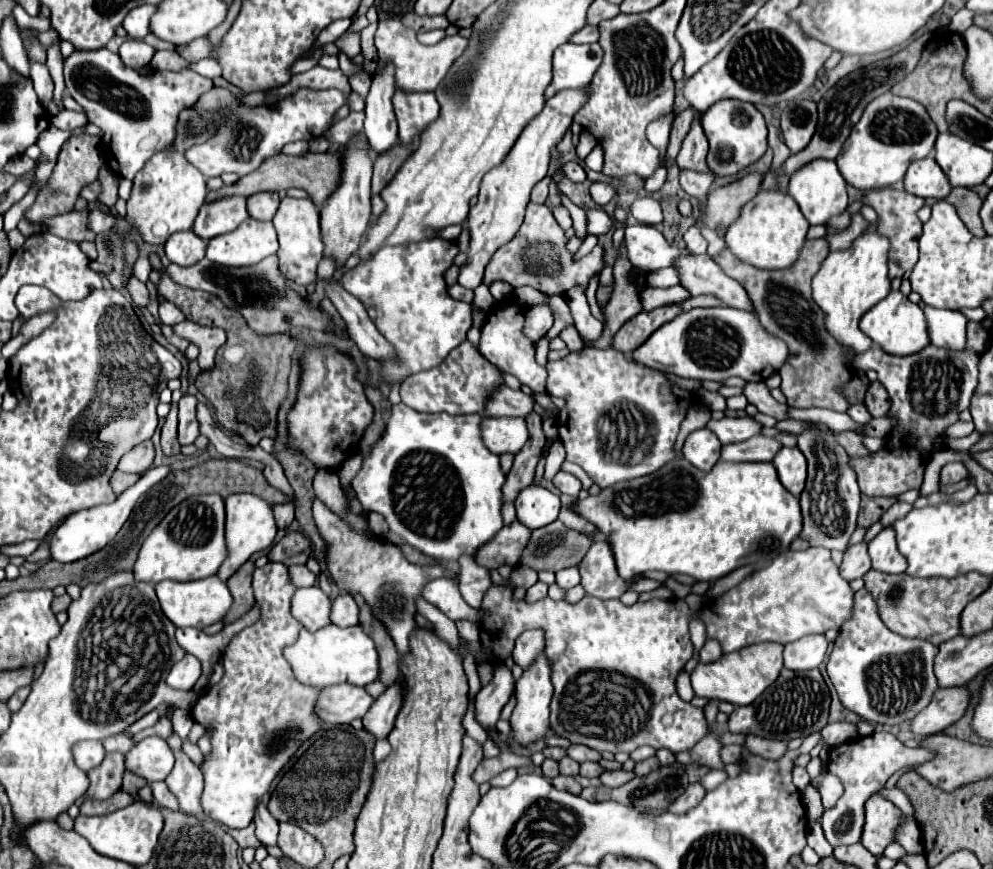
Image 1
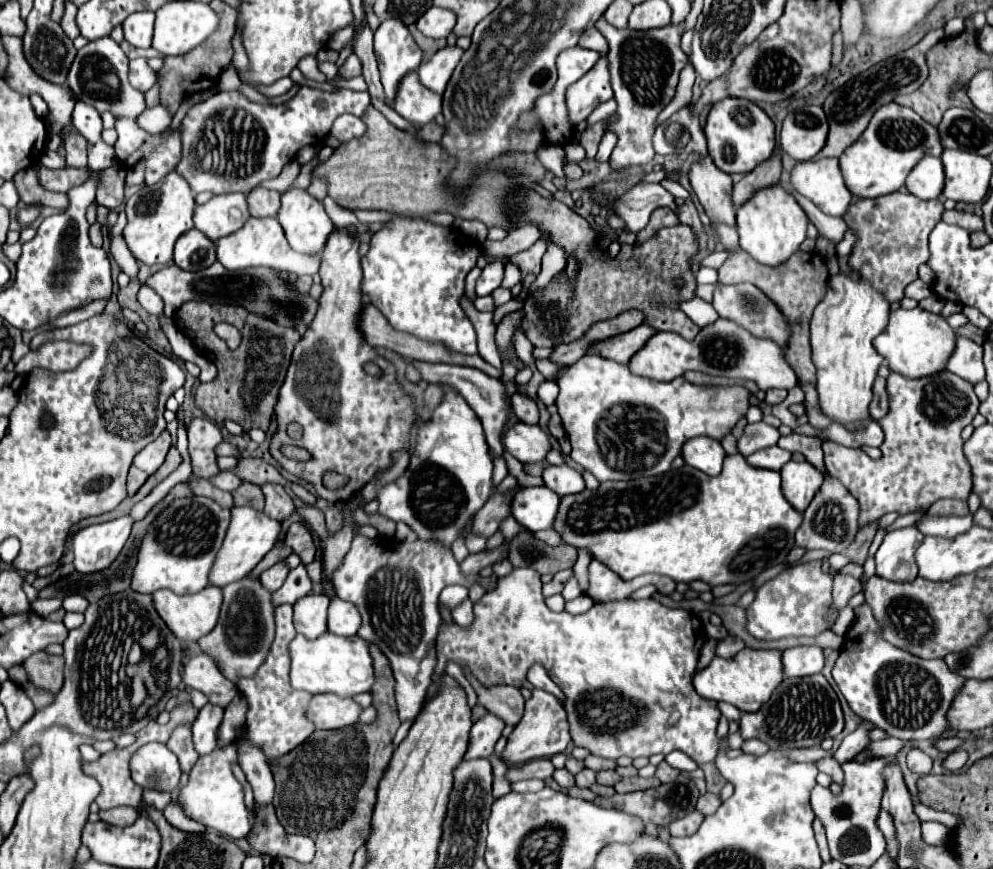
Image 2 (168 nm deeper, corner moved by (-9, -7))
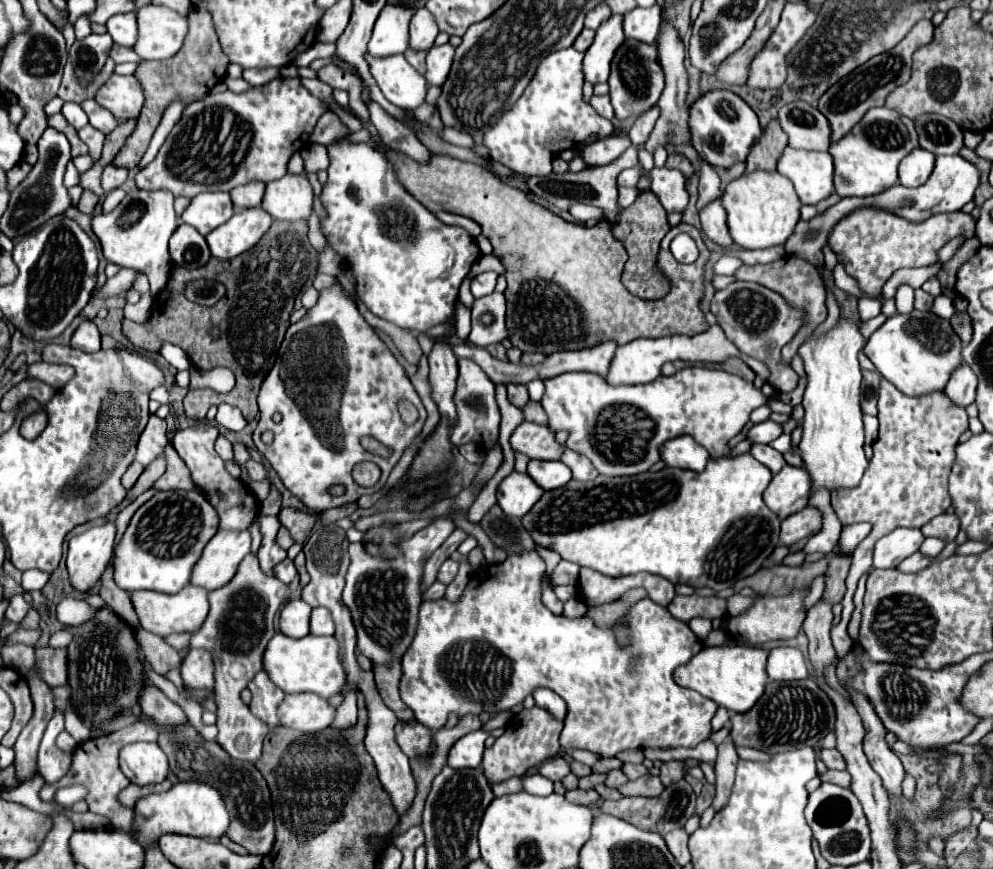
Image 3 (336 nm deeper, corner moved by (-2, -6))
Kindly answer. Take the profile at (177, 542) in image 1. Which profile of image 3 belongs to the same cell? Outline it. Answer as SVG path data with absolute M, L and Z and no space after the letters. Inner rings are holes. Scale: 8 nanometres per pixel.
M167 490L157 492L145 502L135 516L121 544L115 548L115 582L119 588L133 590L157 590L175 594L191 580L193 566L197 564L203 548L219 528L217 510L209 500L195 490Z

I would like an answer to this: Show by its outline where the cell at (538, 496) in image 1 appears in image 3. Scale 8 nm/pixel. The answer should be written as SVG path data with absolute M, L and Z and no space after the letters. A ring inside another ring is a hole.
M511 472L497 488L497 504L507 516L521 518L537 500L543 496L543 490L529 478L529 474Z

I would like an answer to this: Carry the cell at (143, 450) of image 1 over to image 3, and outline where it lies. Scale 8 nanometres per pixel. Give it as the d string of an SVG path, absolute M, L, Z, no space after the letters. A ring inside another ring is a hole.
M151 414L147 428L143 430L139 442L137 442L137 454L135 460L141 462L143 466L151 464L159 454L163 454L165 446L169 444L167 440L167 426L165 420L157 418L155 414Z

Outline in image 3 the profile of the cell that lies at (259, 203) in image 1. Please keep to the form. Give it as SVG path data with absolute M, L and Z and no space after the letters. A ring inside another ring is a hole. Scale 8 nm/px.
M249 182L245 186L237 186L231 192L231 200L235 208L257 208L261 206L265 194L265 184L261 182Z

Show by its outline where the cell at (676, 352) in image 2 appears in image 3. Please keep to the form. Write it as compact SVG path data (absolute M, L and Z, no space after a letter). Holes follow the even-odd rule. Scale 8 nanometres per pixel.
M719 324L709 326L709 330L697 334L697 336L665 336L665 338L637 338L625 346L619 346L611 370L607 374L609 384L647 384L653 382L655 378L661 376L661 366L665 362L673 360L685 360L685 362L711 362L711 364L723 364L729 358L739 358L743 360L763 382L769 378L769 368L761 360L753 360L751 356L745 356L721 330Z

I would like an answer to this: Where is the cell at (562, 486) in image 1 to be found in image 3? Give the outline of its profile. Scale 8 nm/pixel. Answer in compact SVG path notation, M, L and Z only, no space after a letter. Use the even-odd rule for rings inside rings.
M531 460L527 466L527 474L543 488L553 490L561 488L571 480L571 472L563 462L543 462L543 460Z

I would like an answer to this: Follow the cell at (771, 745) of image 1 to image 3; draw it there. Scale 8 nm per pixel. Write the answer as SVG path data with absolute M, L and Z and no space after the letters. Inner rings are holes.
M833 748L833 750L821 750L819 754L817 754L823 762L825 762L825 766L827 768L835 768L835 770L845 770L845 760L843 760L843 756Z

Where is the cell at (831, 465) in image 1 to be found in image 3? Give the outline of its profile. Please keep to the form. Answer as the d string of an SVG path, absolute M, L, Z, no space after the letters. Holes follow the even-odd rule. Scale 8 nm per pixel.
M809 504L803 510L787 516L781 524L781 542L793 546L799 540L811 538L823 530L823 514L817 506Z

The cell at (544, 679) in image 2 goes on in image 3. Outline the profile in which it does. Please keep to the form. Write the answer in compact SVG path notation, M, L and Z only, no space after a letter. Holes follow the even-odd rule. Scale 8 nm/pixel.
M537 688L537 690L533 692L533 698L535 698L535 704L537 704L537 706L549 710L549 712L551 712L553 716L557 716L559 720L565 718L567 706L565 706L565 702L561 700L561 696L557 696L553 690L549 690L549 688Z

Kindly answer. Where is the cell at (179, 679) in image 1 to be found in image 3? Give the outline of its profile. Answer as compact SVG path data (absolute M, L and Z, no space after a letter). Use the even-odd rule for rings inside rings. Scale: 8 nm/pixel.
M189 650L181 664L181 678L193 690L213 690L213 660L205 650Z

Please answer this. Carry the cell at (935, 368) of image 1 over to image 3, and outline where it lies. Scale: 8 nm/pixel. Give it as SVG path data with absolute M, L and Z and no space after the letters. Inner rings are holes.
M881 378L881 384L879 384L879 416L877 418L879 418L879 436L873 444L873 456L869 460L869 468L865 470L861 484L857 488L843 488L843 490L835 490L831 494L831 506L843 526L851 526L857 522L873 524L869 538L865 538L853 552L853 564L851 564L851 572L847 576L847 592L845 592L845 596L849 596L849 598L853 598L857 580L861 578L861 574L871 570L873 544L881 536L889 534L891 530L895 530L899 526L921 528L937 514L949 510L949 506L951 506L951 496L947 490L949 472L951 472L951 464L955 460L955 446L957 446L959 434L967 430L965 408L957 408L957 404L953 404L949 400L949 396L945 396L945 392L937 390L931 394L905 398L905 394L899 392L885 378Z

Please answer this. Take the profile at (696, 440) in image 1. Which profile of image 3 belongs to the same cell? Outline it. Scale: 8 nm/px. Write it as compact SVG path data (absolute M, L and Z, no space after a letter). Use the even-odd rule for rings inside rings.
M679 436L663 444L661 448L661 458L665 460L667 466L677 466L677 468L687 468L693 472L705 470L705 464L709 462L709 452L701 448L691 436Z

